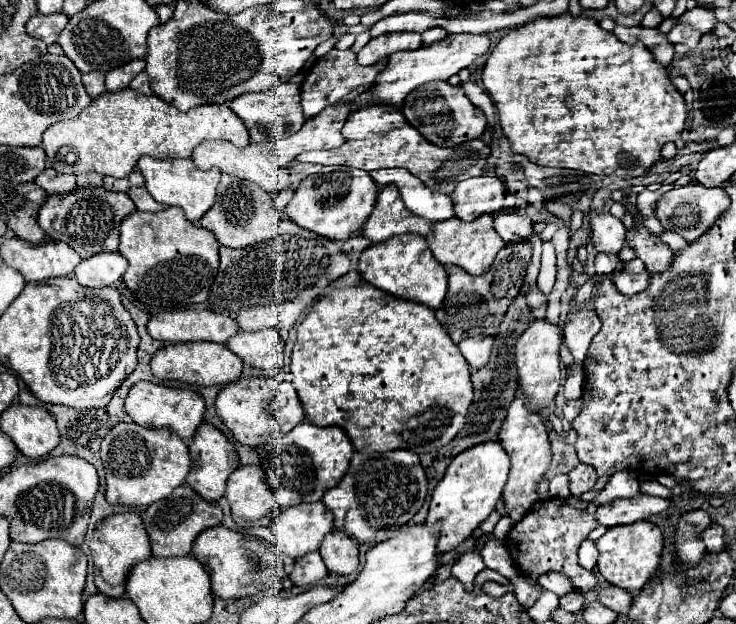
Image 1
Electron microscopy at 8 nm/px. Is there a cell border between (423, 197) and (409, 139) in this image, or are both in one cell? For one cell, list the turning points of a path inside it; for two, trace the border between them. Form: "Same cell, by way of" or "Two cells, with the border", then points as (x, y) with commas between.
Two cells, with the border (369, 172), (383, 168), (408, 169), (412, 175), (421, 179), (430, 189), (440, 193), (451, 194)

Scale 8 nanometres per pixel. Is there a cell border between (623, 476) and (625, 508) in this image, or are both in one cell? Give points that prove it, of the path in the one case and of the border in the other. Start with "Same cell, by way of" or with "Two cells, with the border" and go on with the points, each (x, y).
Two cells, with the border (599, 504), (607, 503), (608, 501), (614, 500), (615, 498), (634, 498), (637, 497), (639, 494), (642, 494)

